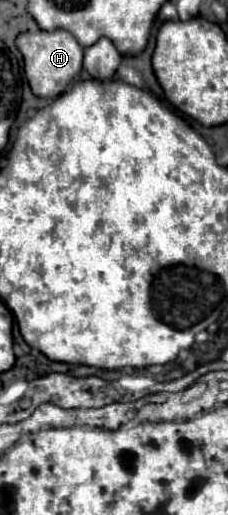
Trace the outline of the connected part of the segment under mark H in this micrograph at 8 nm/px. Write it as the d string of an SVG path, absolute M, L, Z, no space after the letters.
M66 30L22 32L16 36L16 48L22 52L24 74L34 96L58 98L82 70L82 46Z

